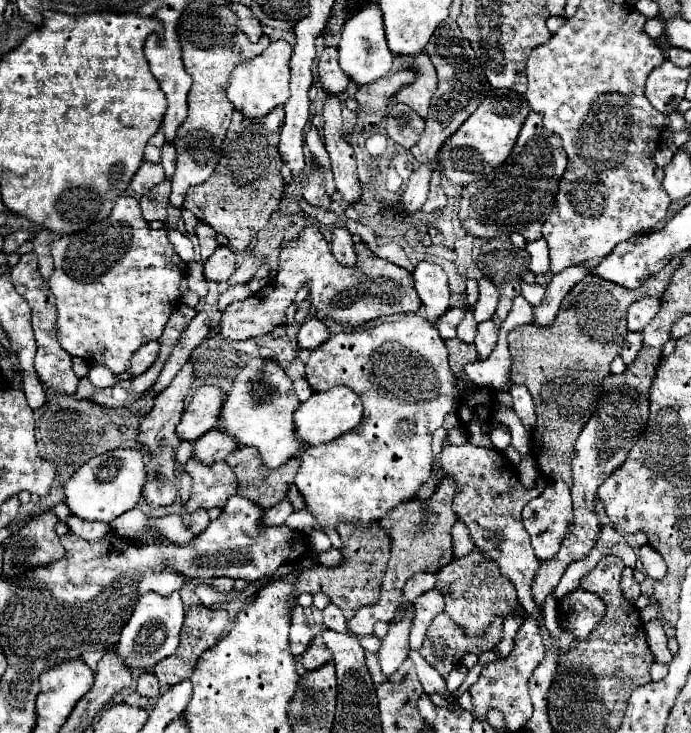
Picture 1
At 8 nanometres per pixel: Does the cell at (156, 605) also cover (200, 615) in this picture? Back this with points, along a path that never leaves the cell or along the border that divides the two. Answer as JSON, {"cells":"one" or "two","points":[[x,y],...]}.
{"cells":"two","points":[[152,672],[154,666],[156,666],[156,664],[160,662],[160,660],[163,660],[164,658],[171,656],[178,649],[186,609]]}

